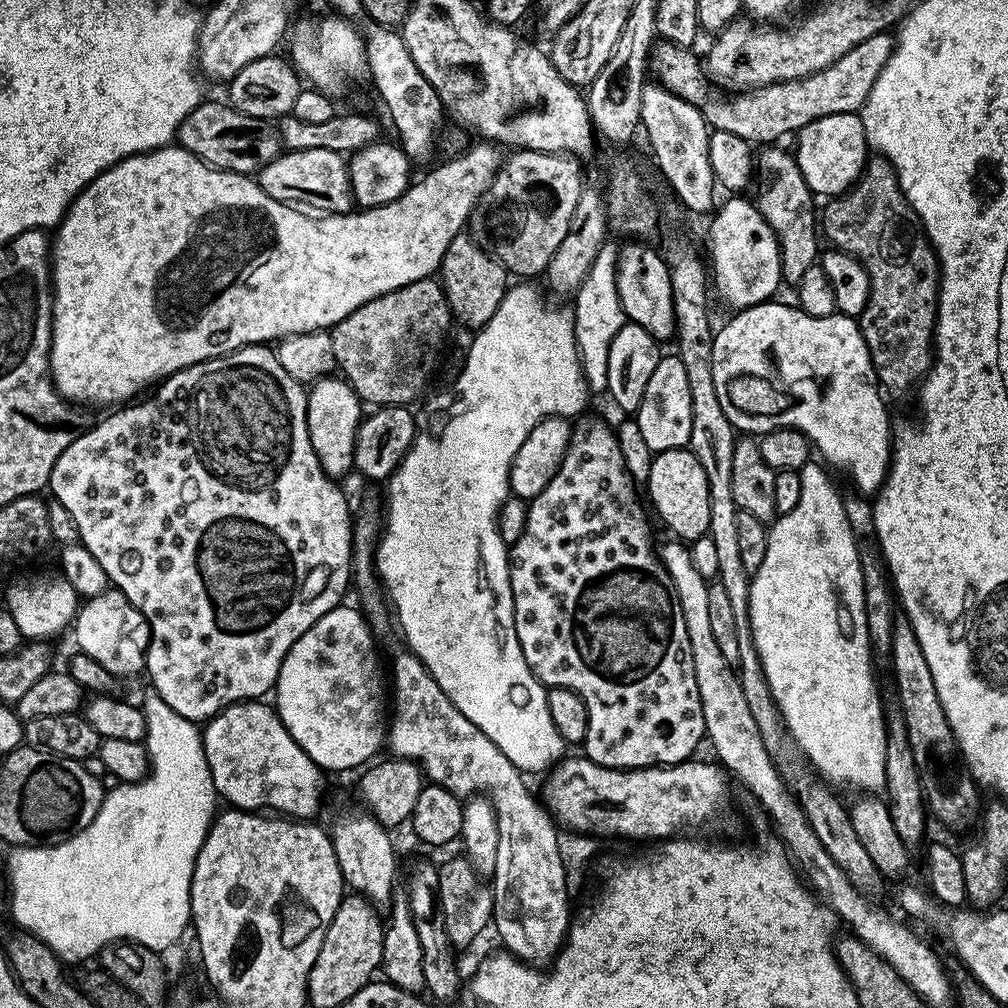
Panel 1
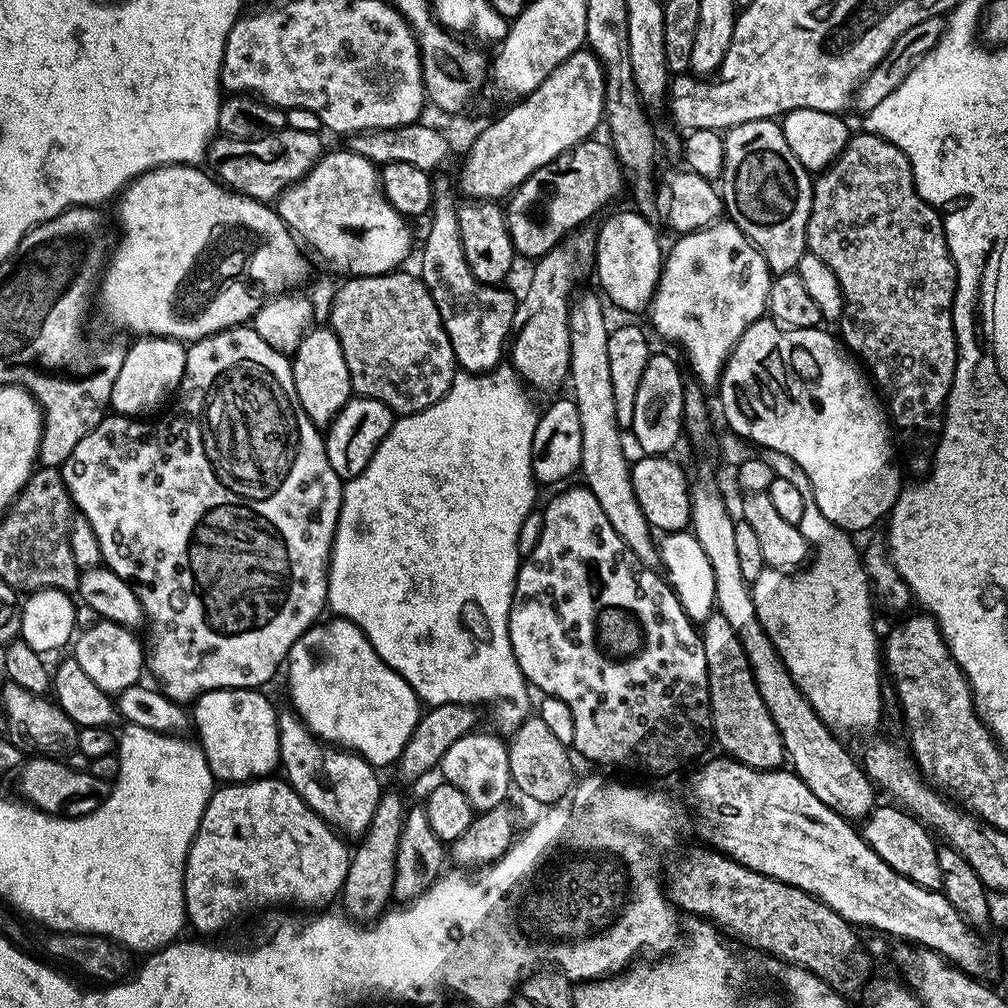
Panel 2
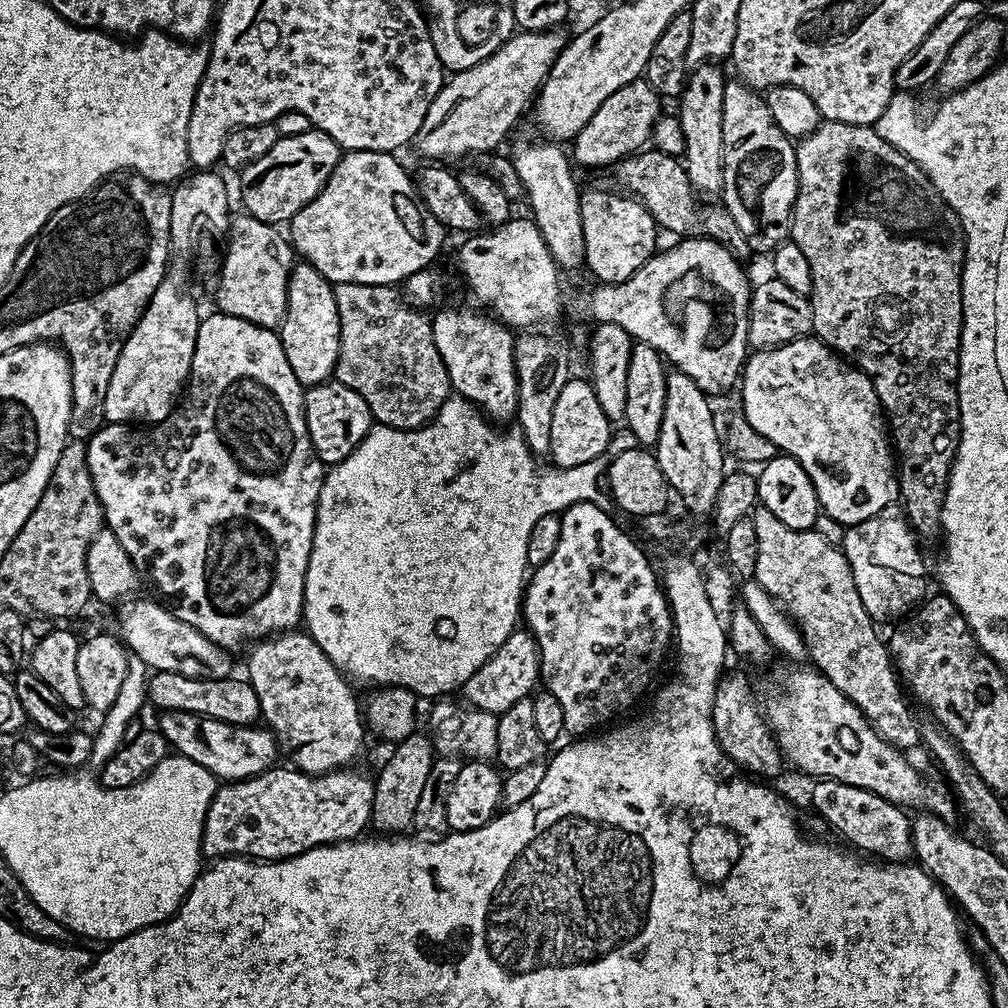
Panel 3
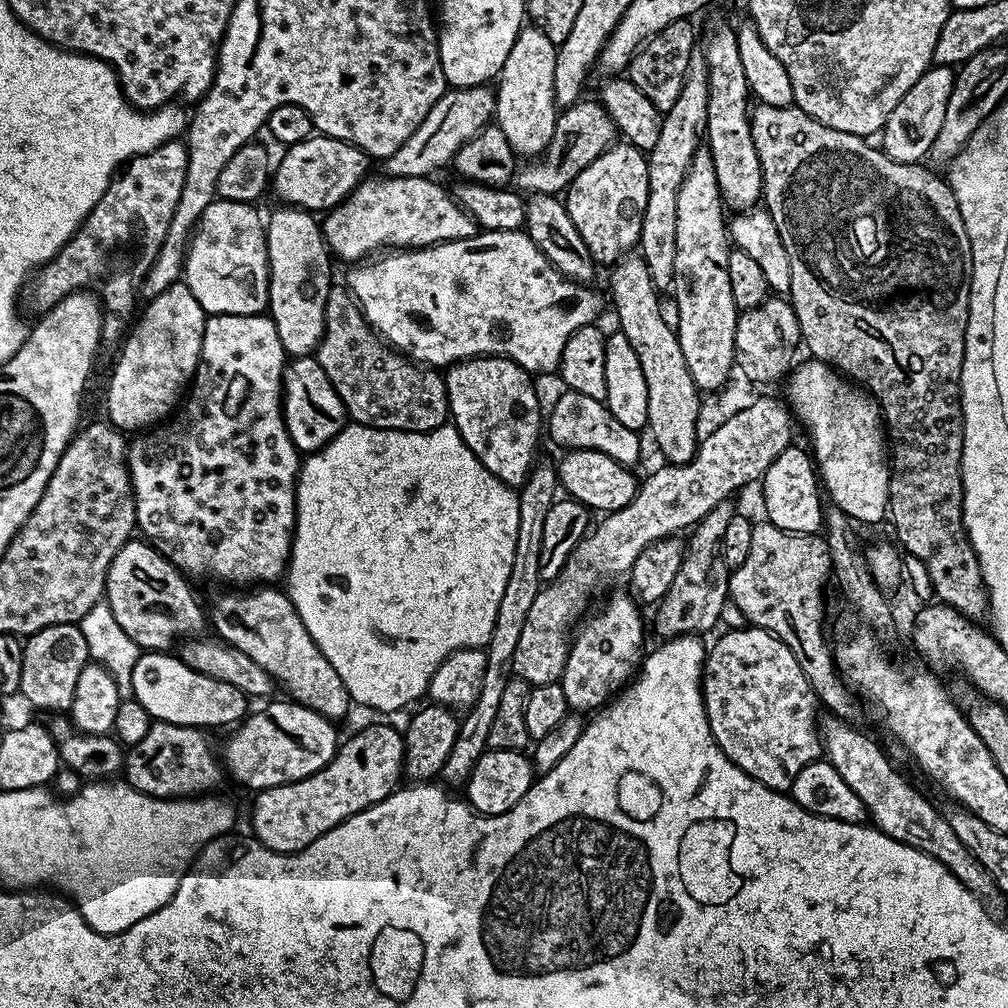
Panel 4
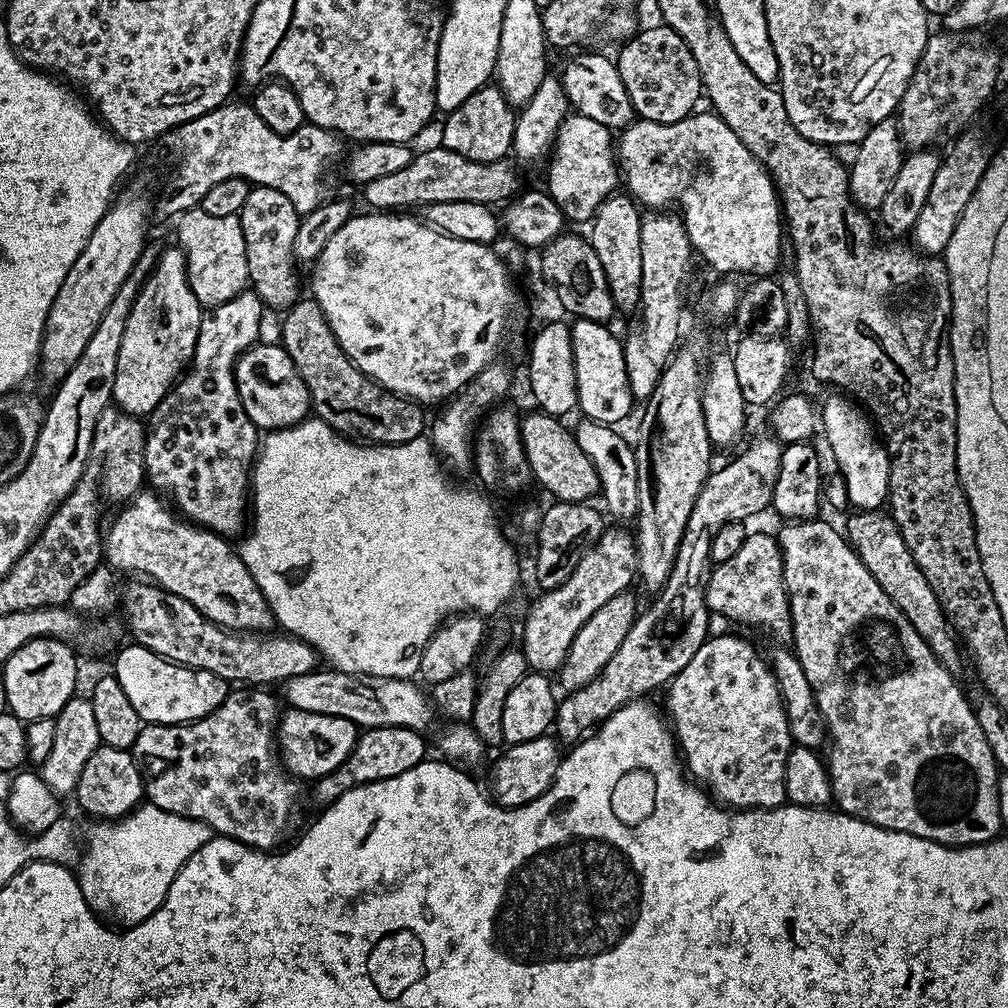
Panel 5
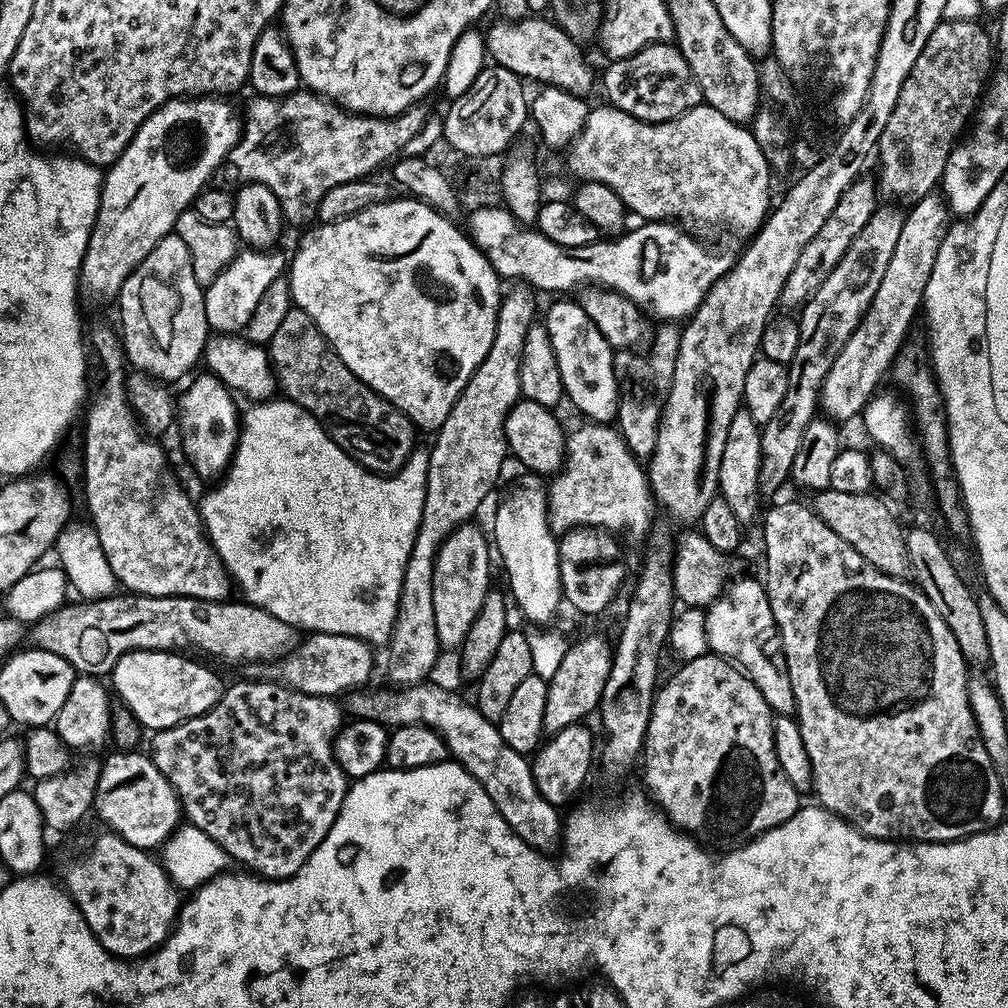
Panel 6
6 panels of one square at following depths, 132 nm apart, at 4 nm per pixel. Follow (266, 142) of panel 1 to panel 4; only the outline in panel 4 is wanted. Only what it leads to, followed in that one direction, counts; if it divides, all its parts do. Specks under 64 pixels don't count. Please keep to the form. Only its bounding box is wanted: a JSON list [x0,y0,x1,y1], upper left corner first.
[270,134,370,214]

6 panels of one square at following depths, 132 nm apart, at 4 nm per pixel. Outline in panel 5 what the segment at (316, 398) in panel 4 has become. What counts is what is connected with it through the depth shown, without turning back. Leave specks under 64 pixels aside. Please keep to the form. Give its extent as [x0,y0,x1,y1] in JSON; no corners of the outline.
[236,342,312,432]

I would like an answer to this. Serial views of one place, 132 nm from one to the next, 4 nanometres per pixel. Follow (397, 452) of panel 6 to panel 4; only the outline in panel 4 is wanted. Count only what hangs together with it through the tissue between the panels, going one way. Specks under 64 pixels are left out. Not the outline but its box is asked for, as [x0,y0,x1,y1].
[314,286,449,432]

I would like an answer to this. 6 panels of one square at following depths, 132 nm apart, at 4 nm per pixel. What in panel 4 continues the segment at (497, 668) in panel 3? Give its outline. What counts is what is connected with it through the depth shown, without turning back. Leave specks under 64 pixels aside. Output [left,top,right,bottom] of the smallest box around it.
[511,395,794,686]

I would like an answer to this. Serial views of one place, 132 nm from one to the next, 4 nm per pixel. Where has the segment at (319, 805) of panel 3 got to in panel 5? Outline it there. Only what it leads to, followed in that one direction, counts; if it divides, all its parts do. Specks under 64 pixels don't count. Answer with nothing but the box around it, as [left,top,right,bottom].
[315,726,426,805]

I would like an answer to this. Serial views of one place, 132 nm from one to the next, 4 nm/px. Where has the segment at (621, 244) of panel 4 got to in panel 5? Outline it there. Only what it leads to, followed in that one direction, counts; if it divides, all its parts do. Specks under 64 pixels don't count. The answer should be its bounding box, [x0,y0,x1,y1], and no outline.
[546,114,622,221]

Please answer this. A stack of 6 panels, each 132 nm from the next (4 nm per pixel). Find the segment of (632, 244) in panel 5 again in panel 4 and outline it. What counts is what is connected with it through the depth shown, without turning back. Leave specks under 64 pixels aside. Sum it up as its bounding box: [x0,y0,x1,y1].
[610,254,702,464]

